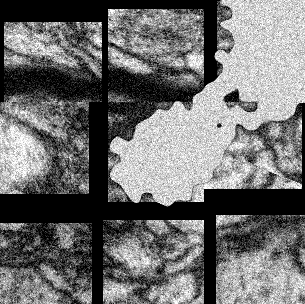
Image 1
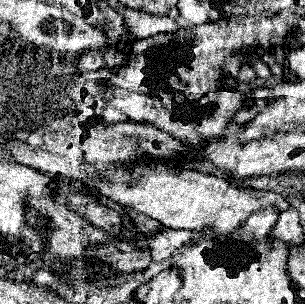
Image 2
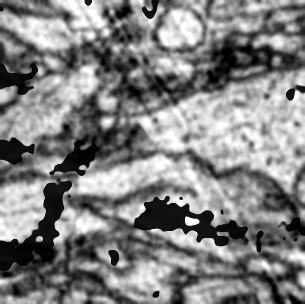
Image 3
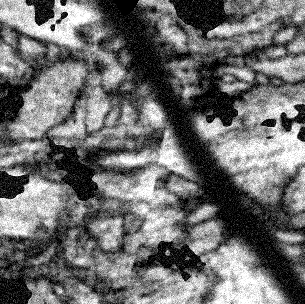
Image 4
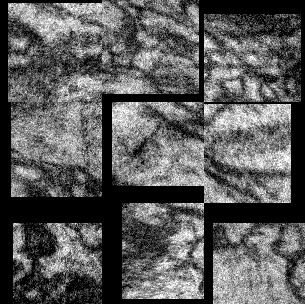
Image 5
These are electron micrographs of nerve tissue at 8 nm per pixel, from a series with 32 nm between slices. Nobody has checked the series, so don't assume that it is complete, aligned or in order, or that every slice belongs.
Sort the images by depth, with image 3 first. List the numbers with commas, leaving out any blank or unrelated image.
3, 4, 1, 2, 5

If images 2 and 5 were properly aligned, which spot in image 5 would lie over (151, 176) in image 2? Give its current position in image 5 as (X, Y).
(150, 140)

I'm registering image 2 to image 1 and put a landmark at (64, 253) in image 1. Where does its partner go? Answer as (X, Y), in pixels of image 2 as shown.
(71, 262)

